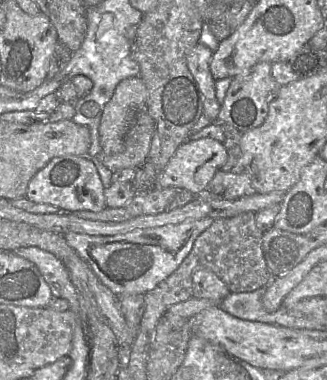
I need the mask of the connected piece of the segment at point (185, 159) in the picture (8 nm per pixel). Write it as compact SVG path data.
M213 138L188 139L178 147L158 178L158 188L187 189L197 195L227 162L223 143Z

